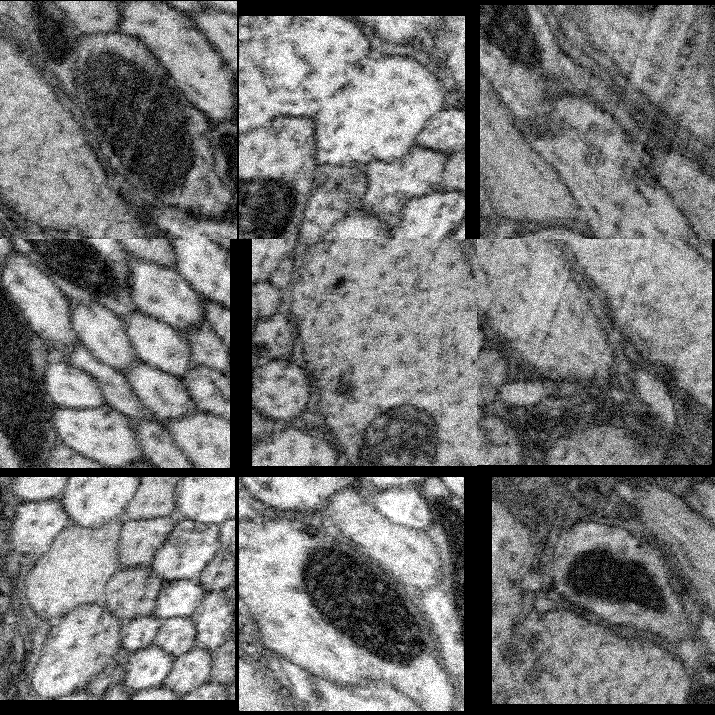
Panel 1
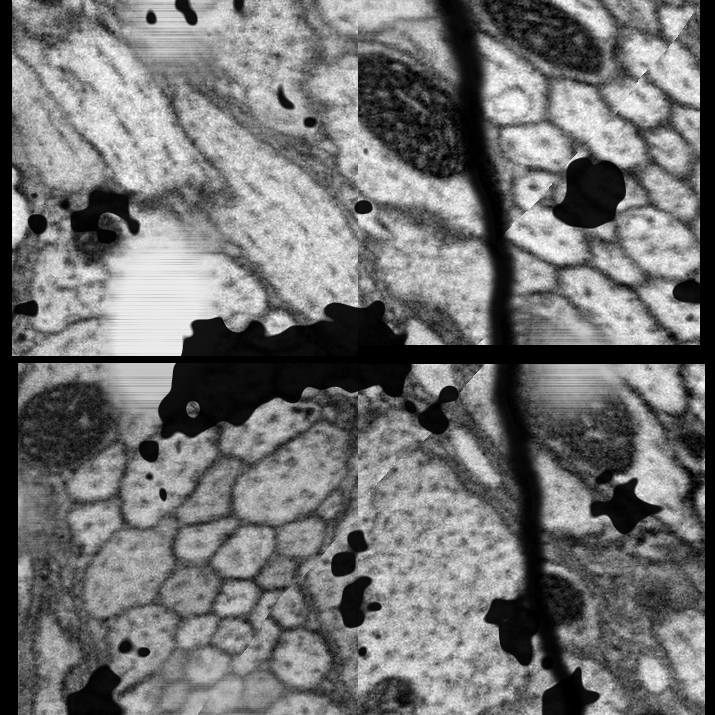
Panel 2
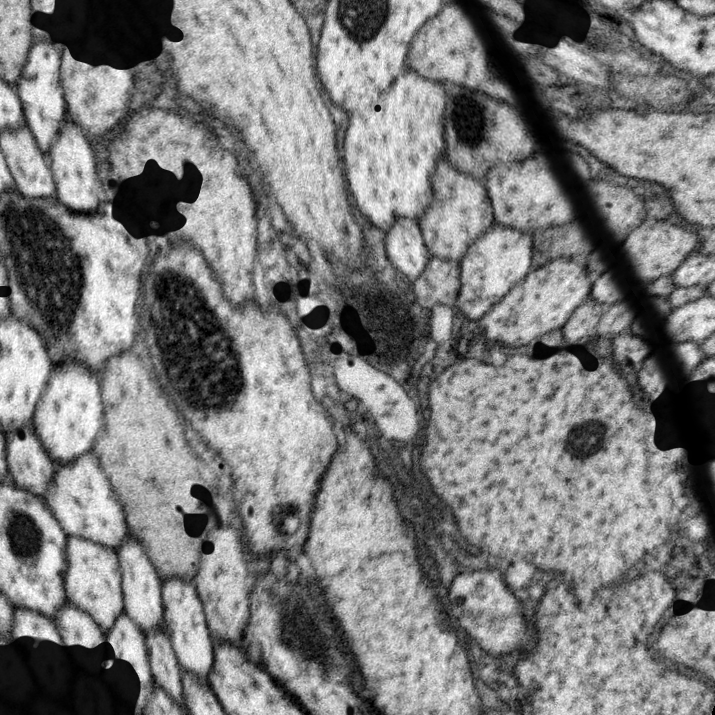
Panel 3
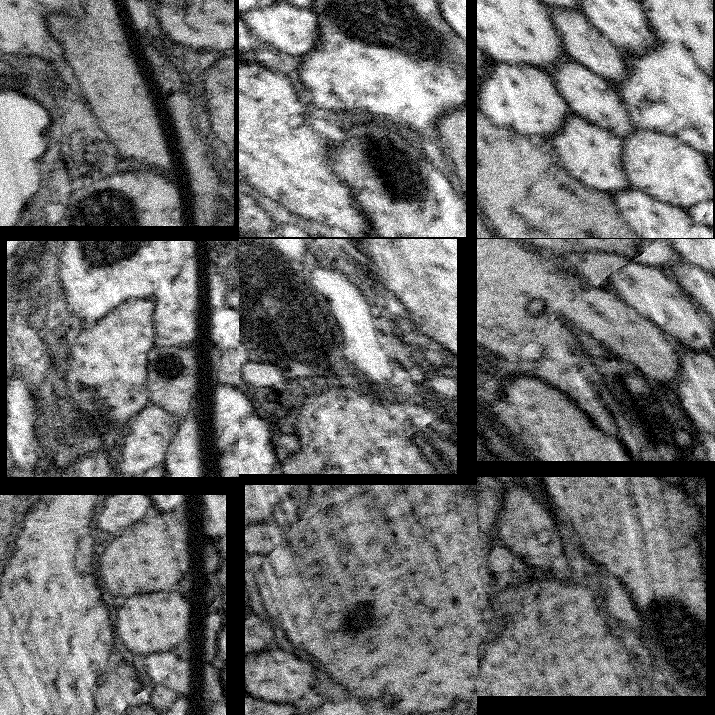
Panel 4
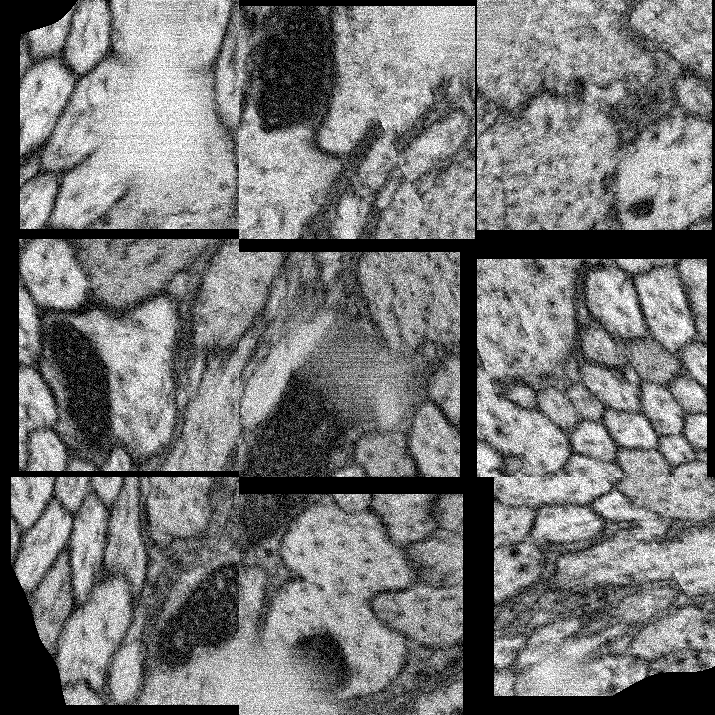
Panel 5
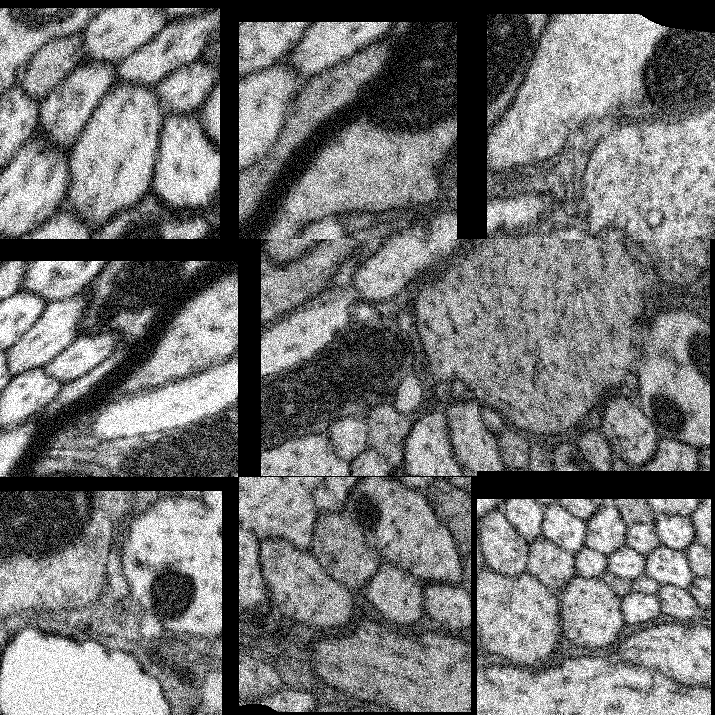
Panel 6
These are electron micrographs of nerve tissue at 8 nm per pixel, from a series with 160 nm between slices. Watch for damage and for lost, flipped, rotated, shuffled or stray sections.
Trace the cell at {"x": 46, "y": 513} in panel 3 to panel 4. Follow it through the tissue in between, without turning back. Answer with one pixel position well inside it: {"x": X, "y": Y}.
{"x": 667, "y": 93}

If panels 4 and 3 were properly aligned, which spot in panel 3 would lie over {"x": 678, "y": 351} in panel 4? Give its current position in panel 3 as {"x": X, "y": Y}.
{"x": 240, "y": 681}

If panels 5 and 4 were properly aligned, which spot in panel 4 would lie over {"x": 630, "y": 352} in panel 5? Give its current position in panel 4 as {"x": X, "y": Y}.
{"x": 249, "y": 664}

